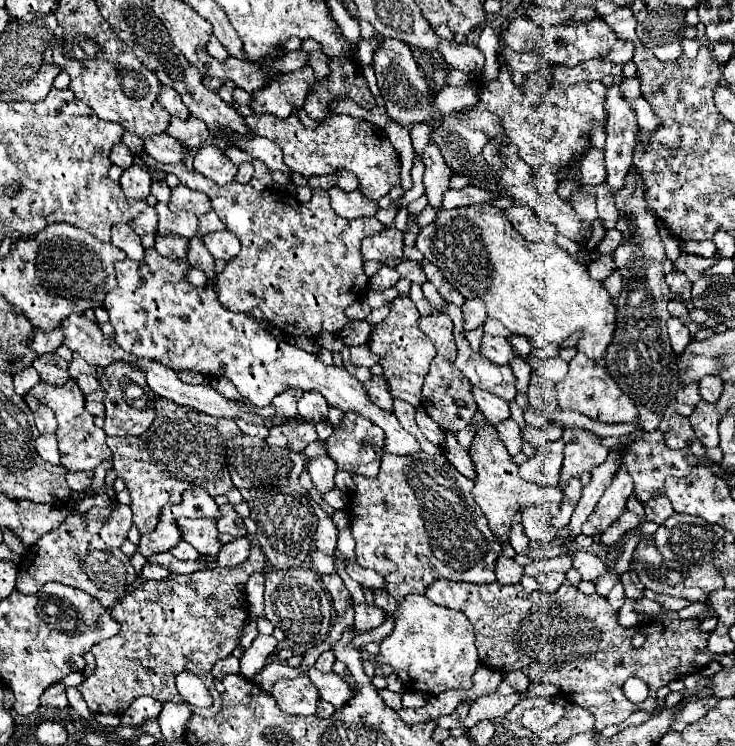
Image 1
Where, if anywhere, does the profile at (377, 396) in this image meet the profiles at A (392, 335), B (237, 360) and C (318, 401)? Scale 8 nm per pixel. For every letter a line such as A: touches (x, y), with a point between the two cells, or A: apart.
A: touches (389, 387)
B: touches (373, 402)
C: apart

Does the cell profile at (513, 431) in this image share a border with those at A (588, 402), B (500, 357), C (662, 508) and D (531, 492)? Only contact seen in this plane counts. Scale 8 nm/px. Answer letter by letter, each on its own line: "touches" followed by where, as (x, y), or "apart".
A: apart
B: apart
C: apart
D: touches (503, 441)

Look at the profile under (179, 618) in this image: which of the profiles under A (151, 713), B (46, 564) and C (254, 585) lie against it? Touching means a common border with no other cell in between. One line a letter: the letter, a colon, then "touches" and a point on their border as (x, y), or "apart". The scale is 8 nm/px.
A: touches (143, 695)
B: touches (120, 597)
C: touches (246, 593)

